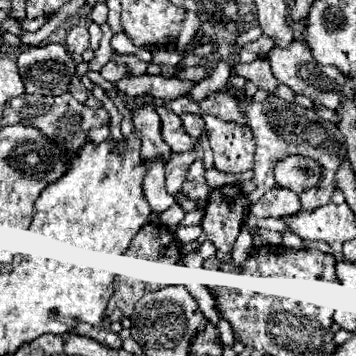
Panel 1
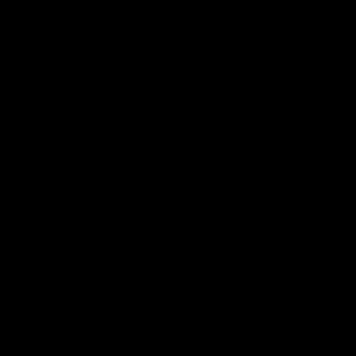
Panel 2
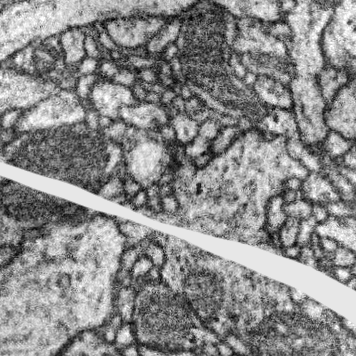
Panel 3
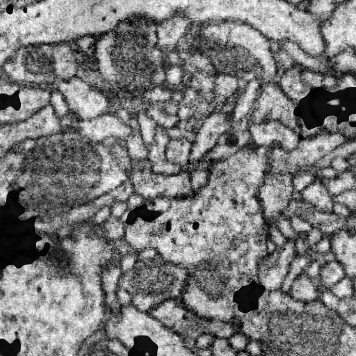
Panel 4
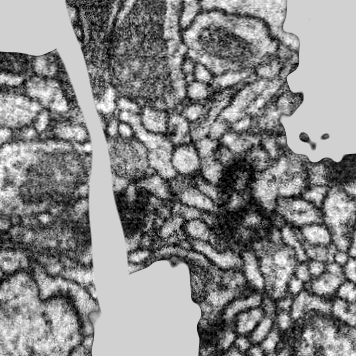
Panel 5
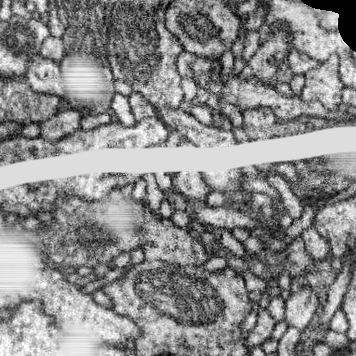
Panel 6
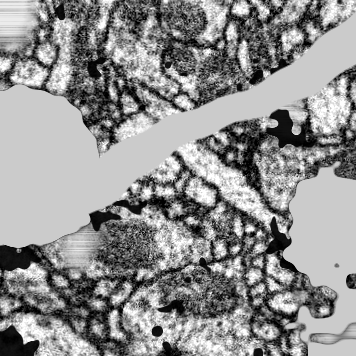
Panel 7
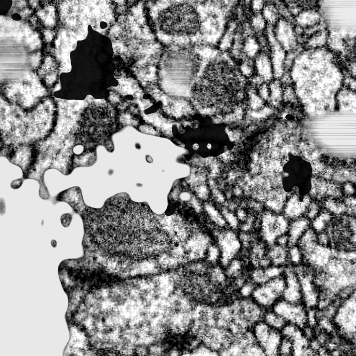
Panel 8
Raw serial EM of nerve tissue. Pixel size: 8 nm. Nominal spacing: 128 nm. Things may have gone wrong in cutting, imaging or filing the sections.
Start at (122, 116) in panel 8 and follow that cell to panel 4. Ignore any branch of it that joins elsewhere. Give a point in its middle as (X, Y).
(165, 121)

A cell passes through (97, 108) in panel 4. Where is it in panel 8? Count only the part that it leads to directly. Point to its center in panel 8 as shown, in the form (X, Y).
(23, 86)

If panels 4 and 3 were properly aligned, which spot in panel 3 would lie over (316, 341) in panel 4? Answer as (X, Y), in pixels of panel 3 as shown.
(310, 354)

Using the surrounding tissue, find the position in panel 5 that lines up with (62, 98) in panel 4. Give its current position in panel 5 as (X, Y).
(51, 99)

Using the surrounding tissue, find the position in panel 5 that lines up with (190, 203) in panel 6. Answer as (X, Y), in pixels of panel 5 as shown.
(195, 188)

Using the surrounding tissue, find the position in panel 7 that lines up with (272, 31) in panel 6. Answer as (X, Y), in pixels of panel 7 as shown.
(267, 25)

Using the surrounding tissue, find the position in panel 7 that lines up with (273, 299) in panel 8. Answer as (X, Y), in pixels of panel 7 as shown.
(277, 308)

